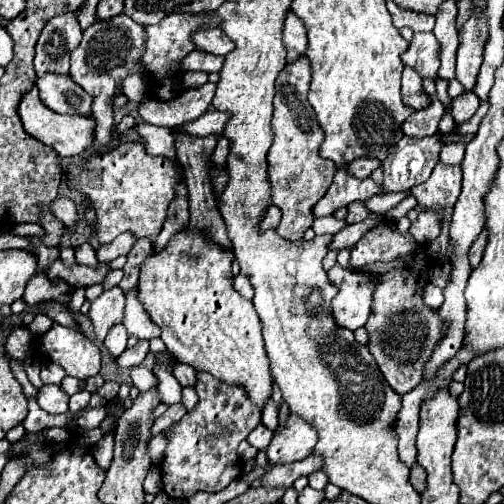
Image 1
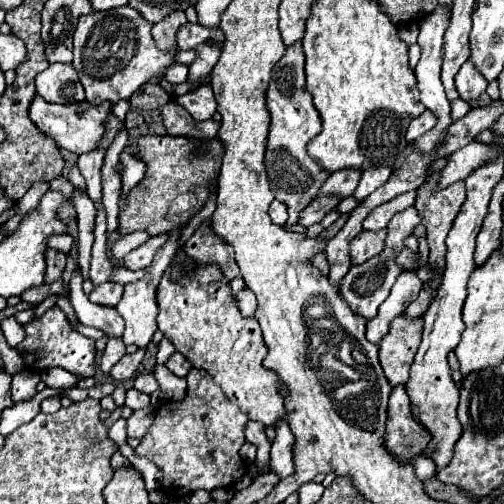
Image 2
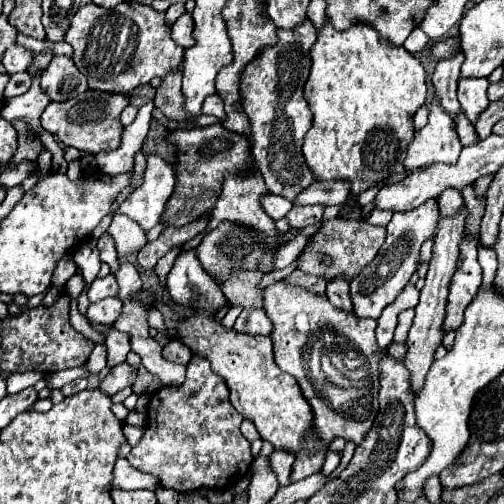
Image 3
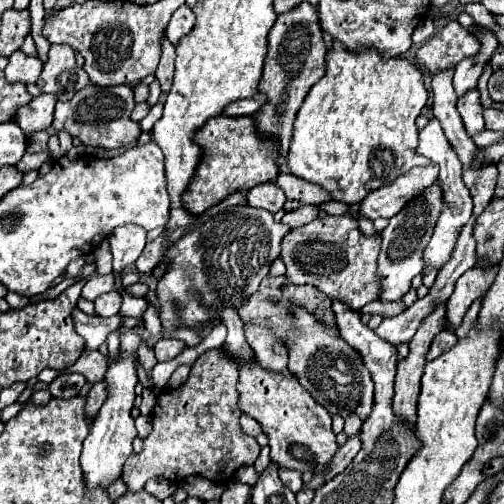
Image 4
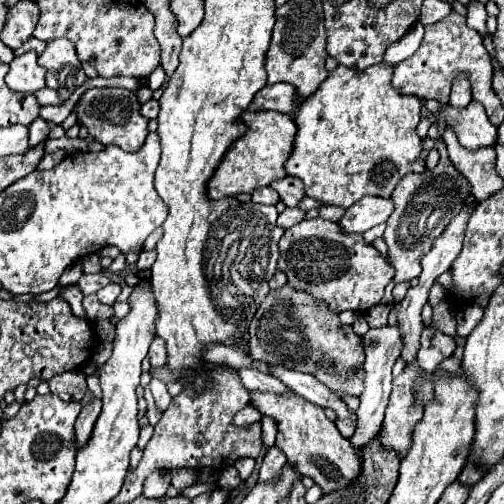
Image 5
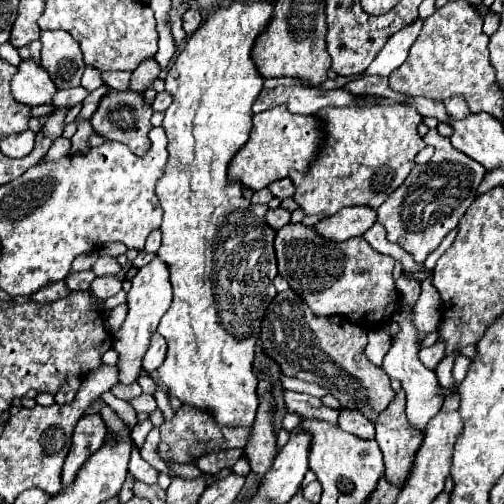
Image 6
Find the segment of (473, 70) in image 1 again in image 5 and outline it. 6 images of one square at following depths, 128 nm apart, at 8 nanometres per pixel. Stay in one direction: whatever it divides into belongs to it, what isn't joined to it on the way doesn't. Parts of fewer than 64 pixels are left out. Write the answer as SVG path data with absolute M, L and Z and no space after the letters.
M470 102L464 108L442 104L438 114L452 132L456 132L460 144L468 150L494 146L498 140L498 128L488 120L482 104Z

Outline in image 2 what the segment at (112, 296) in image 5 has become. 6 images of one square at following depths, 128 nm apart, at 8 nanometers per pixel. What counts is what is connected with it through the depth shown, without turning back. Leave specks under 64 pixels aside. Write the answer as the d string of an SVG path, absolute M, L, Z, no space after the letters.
M74 272L70 280L70 302L76 310L78 320L84 326L98 328L110 336L122 336L124 330L122 316L116 312L116 308L104 308L100 304L92 304L82 290L82 278L78 276L78 272Z

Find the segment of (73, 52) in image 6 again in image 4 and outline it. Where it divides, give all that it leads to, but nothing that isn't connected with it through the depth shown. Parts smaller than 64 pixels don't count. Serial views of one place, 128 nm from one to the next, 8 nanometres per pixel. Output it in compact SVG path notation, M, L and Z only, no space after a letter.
M52 44L48 60L38 78L38 88L42 92L54 94L58 100L70 100L80 88L90 84L88 74L78 68L76 54L68 44Z

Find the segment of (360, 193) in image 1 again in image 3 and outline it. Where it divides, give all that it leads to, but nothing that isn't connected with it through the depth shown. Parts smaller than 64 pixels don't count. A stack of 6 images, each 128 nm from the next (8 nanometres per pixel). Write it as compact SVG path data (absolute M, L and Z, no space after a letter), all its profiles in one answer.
M294 206L286 220L292 228L304 228L304 226L310 226L310 224L316 224L322 220L322 212L324 212L324 206Z

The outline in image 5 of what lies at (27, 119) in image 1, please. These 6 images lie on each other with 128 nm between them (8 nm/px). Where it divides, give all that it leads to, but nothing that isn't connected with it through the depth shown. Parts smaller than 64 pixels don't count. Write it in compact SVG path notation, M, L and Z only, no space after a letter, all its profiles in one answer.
M92 88L86 90L78 106L78 122L88 126L90 136L102 144L118 144L126 152L136 152L148 136L148 118L140 114L140 102L134 92L124 88Z

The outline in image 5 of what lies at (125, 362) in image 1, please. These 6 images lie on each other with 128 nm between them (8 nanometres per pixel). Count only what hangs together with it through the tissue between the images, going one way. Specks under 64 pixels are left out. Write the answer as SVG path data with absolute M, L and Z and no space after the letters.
M94 398L90 404L86 404L82 408L82 412L80 412L78 420L76 420L76 428L74 428L74 432L76 432L76 448L78 450L90 440L92 428L96 424L100 412L102 412L102 402L98 398Z

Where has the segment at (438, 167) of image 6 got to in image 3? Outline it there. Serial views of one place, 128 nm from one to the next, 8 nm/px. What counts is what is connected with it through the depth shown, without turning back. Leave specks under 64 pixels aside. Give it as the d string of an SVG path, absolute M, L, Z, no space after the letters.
M426 200L422 206L410 212L396 212L386 226L388 234L378 256L350 282L350 296L354 302L354 314L360 318L378 318L382 310L396 300L396 296L410 282L410 276L418 270L420 246L436 234L438 206L436 200Z

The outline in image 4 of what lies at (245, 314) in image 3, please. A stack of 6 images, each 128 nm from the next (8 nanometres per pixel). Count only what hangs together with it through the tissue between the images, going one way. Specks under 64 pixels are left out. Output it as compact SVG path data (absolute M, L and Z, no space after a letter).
M246 326L246 340L256 352L256 360L270 372L286 372L288 376L288 354L286 348L280 346L272 334L262 330L260 326Z

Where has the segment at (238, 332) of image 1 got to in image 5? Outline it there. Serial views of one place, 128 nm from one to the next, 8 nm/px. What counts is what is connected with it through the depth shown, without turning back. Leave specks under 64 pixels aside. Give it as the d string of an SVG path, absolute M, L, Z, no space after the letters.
M252 392L250 402L264 414L278 422L276 446L286 454L288 462L296 464L302 476L310 476L320 488L322 494L346 488L356 476L360 476L362 448L352 448L352 442L344 438L336 424L324 416L324 410L302 396L288 394L270 394L270 392Z

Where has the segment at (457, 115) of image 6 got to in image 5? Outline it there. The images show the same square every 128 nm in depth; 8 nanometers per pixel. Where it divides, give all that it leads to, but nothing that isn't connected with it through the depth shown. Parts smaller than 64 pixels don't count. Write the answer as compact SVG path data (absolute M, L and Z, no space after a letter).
M466 76L456 78L454 86L452 86L452 94L450 94L450 104L456 108L464 108L470 104L470 100L472 100L472 94L470 94L468 78Z

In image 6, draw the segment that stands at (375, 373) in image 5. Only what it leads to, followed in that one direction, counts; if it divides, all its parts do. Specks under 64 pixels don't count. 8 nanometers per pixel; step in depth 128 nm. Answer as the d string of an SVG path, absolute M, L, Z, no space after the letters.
M380 328L380 330L372 330L368 332L368 346L366 346L366 356L372 364L380 366L382 364L382 358L386 356L390 348L390 334Z

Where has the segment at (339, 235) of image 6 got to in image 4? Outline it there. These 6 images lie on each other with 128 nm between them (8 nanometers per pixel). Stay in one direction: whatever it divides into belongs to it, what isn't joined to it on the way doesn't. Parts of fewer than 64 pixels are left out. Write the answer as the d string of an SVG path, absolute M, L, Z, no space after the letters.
M430 164L426 168L412 168L404 176L396 178L392 184L378 188L376 192L370 192L362 202L358 216L366 220L376 218L392 218L398 214L408 200L418 196L424 188L432 186L432 182L439 177L439 167Z

